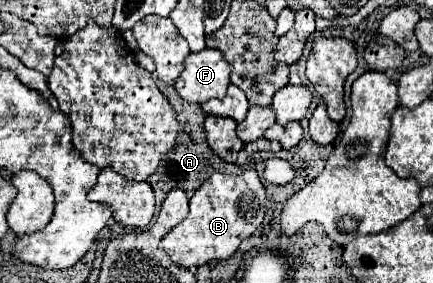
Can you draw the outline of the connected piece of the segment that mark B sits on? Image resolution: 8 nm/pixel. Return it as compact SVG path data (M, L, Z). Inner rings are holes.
M247 169L241 175L213 173L191 197L189 215L175 225L163 239L161 249L181 267L199 267L213 259L229 259L241 241L249 237L263 221L265 215L265 187L255 169Z

